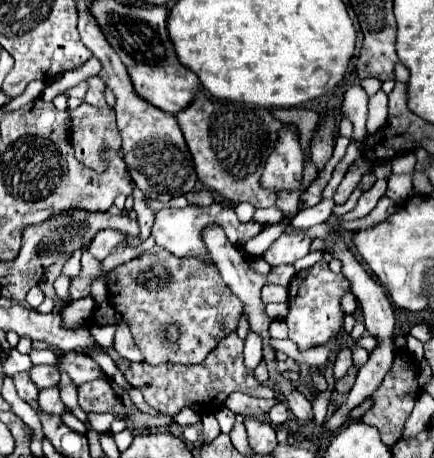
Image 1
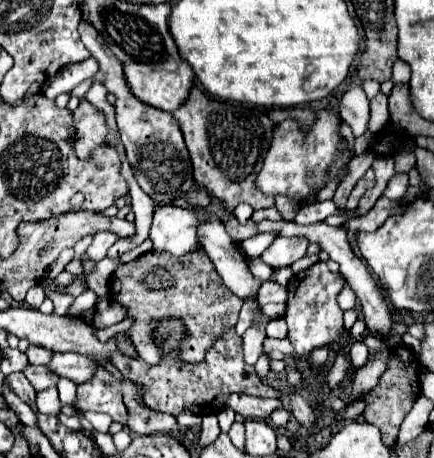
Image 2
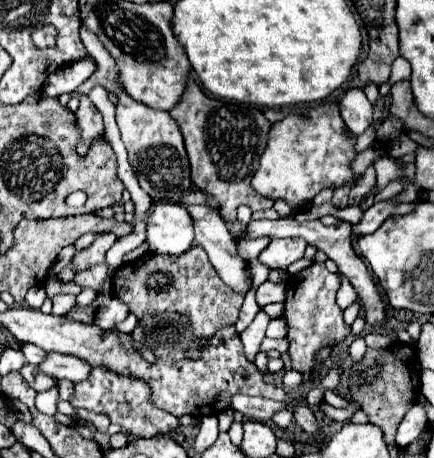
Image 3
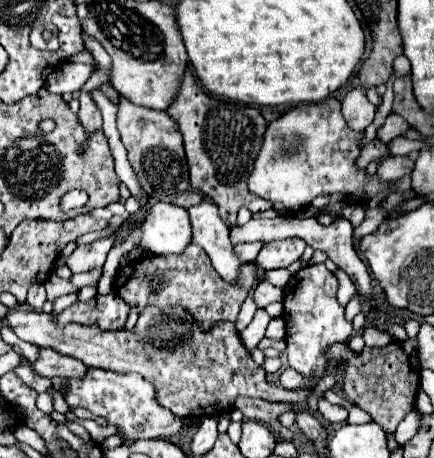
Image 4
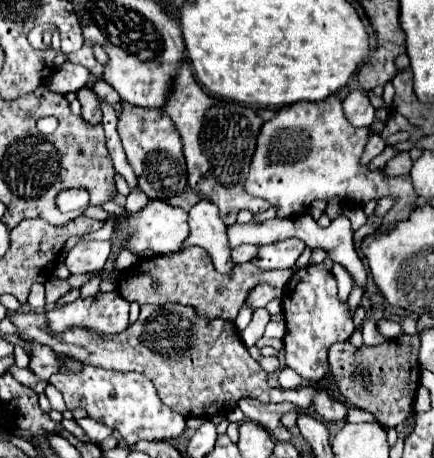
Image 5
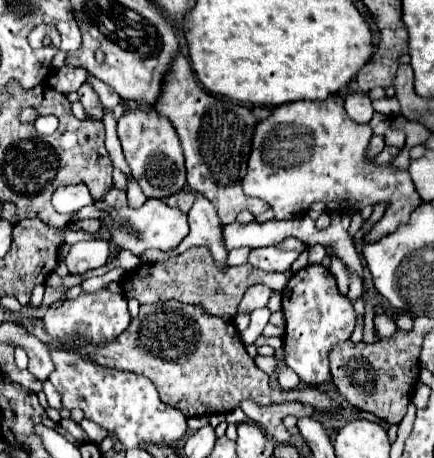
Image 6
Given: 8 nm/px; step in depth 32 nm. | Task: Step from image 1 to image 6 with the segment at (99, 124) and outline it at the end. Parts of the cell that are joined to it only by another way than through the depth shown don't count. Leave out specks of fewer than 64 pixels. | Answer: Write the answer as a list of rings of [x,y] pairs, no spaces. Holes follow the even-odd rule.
[[[86,82],[84,86],[80,86],[80,90],[78,90],[78,96],[80,96],[80,102],[82,102],[82,106],[84,106],[84,110],[96,120],[102,120],[102,116],[104,116],[104,108],[102,108],[102,104],[100,104],[100,98],[98,98],[98,94],[94,92],[94,88]]]

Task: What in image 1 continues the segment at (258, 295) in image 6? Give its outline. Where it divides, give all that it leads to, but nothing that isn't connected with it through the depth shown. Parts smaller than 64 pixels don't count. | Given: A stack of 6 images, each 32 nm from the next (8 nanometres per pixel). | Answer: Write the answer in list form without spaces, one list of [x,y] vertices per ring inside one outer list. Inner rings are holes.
[[[266,284],[262,288],[262,302],[286,302],[288,300],[288,290],[284,286],[276,286],[276,284]]]

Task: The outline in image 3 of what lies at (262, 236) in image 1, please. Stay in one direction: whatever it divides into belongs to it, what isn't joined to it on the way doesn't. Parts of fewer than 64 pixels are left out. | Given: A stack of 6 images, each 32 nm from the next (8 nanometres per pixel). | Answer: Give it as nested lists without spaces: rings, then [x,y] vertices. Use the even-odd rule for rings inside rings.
[[[242,240],[236,244],[236,250],[246,262],[250,262],[250,260],[258,258],[258,254],[262,252],[262,248],[268,246],[268,242],[270,240]]]

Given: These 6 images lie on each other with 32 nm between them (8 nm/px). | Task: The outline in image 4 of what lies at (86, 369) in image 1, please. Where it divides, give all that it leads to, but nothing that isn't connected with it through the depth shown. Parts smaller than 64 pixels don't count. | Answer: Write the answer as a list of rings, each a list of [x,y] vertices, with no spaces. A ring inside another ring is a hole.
[[[38,348],[38,360],[32,362],[32,368],[36,370],[36,374],[44,376],[44,378],[52,378],[52,376],[84,376],[84,364],[76,358],[68,358],[62,356],[50,348]]]

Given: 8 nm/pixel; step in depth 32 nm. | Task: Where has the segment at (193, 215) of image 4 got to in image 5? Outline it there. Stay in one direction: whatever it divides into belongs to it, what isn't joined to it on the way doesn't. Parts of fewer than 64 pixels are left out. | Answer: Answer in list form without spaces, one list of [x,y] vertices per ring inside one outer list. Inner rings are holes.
[[[200,198],[198,204],[190,210],[190,236],[184,240],[182,248],[188,246],[202,246],[212,256],[212,262],[218,272],[230,272],[234,268],[234,262],[230,260],[230,248],[226,242],[226,224],[218,216],[218,208],[206,200]]]

